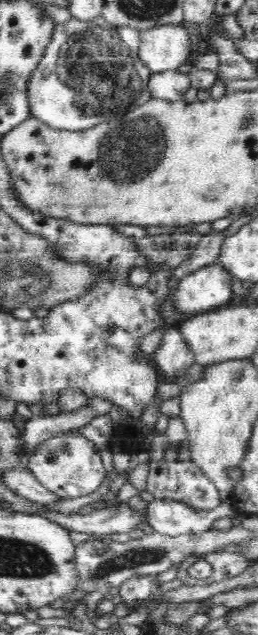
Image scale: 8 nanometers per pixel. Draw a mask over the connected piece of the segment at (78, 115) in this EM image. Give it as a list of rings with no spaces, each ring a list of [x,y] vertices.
[[[100,16],[87,22],[71,18],[66,22],[53,23],[43,57],[27,80],[29,117],[56,130],[85,131],[107,123],[113,117],[125,117],[144,106],[149,98],[148,81],[152,73],[139,59],[133,59],[129,54],[129,46],[121,41],[117,29],[108,28]]]

